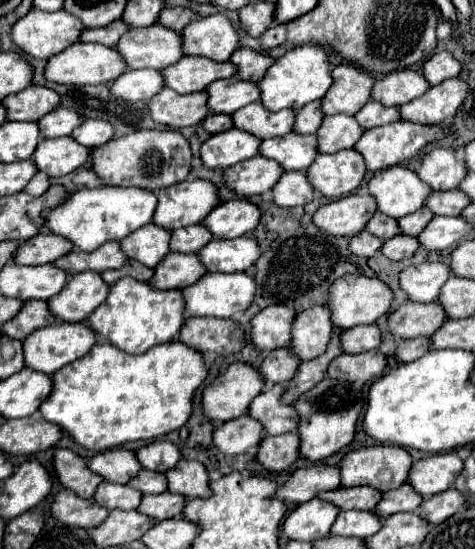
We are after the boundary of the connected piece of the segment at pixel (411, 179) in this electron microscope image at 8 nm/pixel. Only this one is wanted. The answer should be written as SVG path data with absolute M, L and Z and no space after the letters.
M390 166L368 180L368 192L374 196L380 212L392 218L402 218L420 210L432 190L420 182L410 168Z

